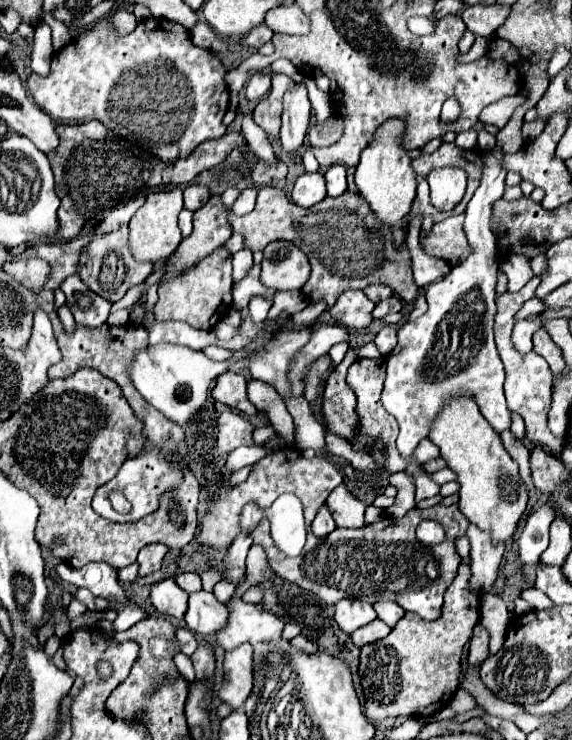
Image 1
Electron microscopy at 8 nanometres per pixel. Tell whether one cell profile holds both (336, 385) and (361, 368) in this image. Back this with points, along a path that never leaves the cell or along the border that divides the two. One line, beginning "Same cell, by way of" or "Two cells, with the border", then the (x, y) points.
Two cells, with the border (350, 441), (353, 439), (357, 427), (355, 410), (357, 397), (352, 387), (348, 385), (346, 377), (350, 365), (354, 363), (357, 357)

